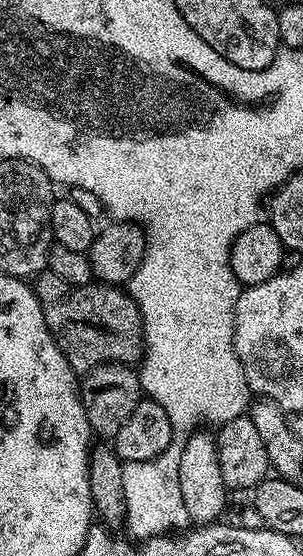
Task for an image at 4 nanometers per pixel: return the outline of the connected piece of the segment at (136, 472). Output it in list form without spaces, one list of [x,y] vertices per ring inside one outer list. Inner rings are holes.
[[[176,449],[164,450],[158,458],[151,460],[126,462],[123,468],[123,496],[124,529],[130,530],[130,535],[138,534],[138,539],[181,532],[190,525],[187,504],[183,504],[183,492],[179,492],[179,454]]]

